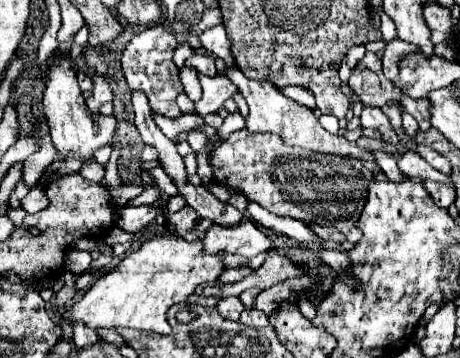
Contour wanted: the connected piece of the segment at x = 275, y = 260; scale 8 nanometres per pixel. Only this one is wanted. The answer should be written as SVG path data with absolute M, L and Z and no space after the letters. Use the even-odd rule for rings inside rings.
M275 253L267 255L265 262L259 269L235 283L225 284L221 287L222 297L240 296L245 290L258 288L264 290L289 277L301 277L303 271L295 267L287 257Z

